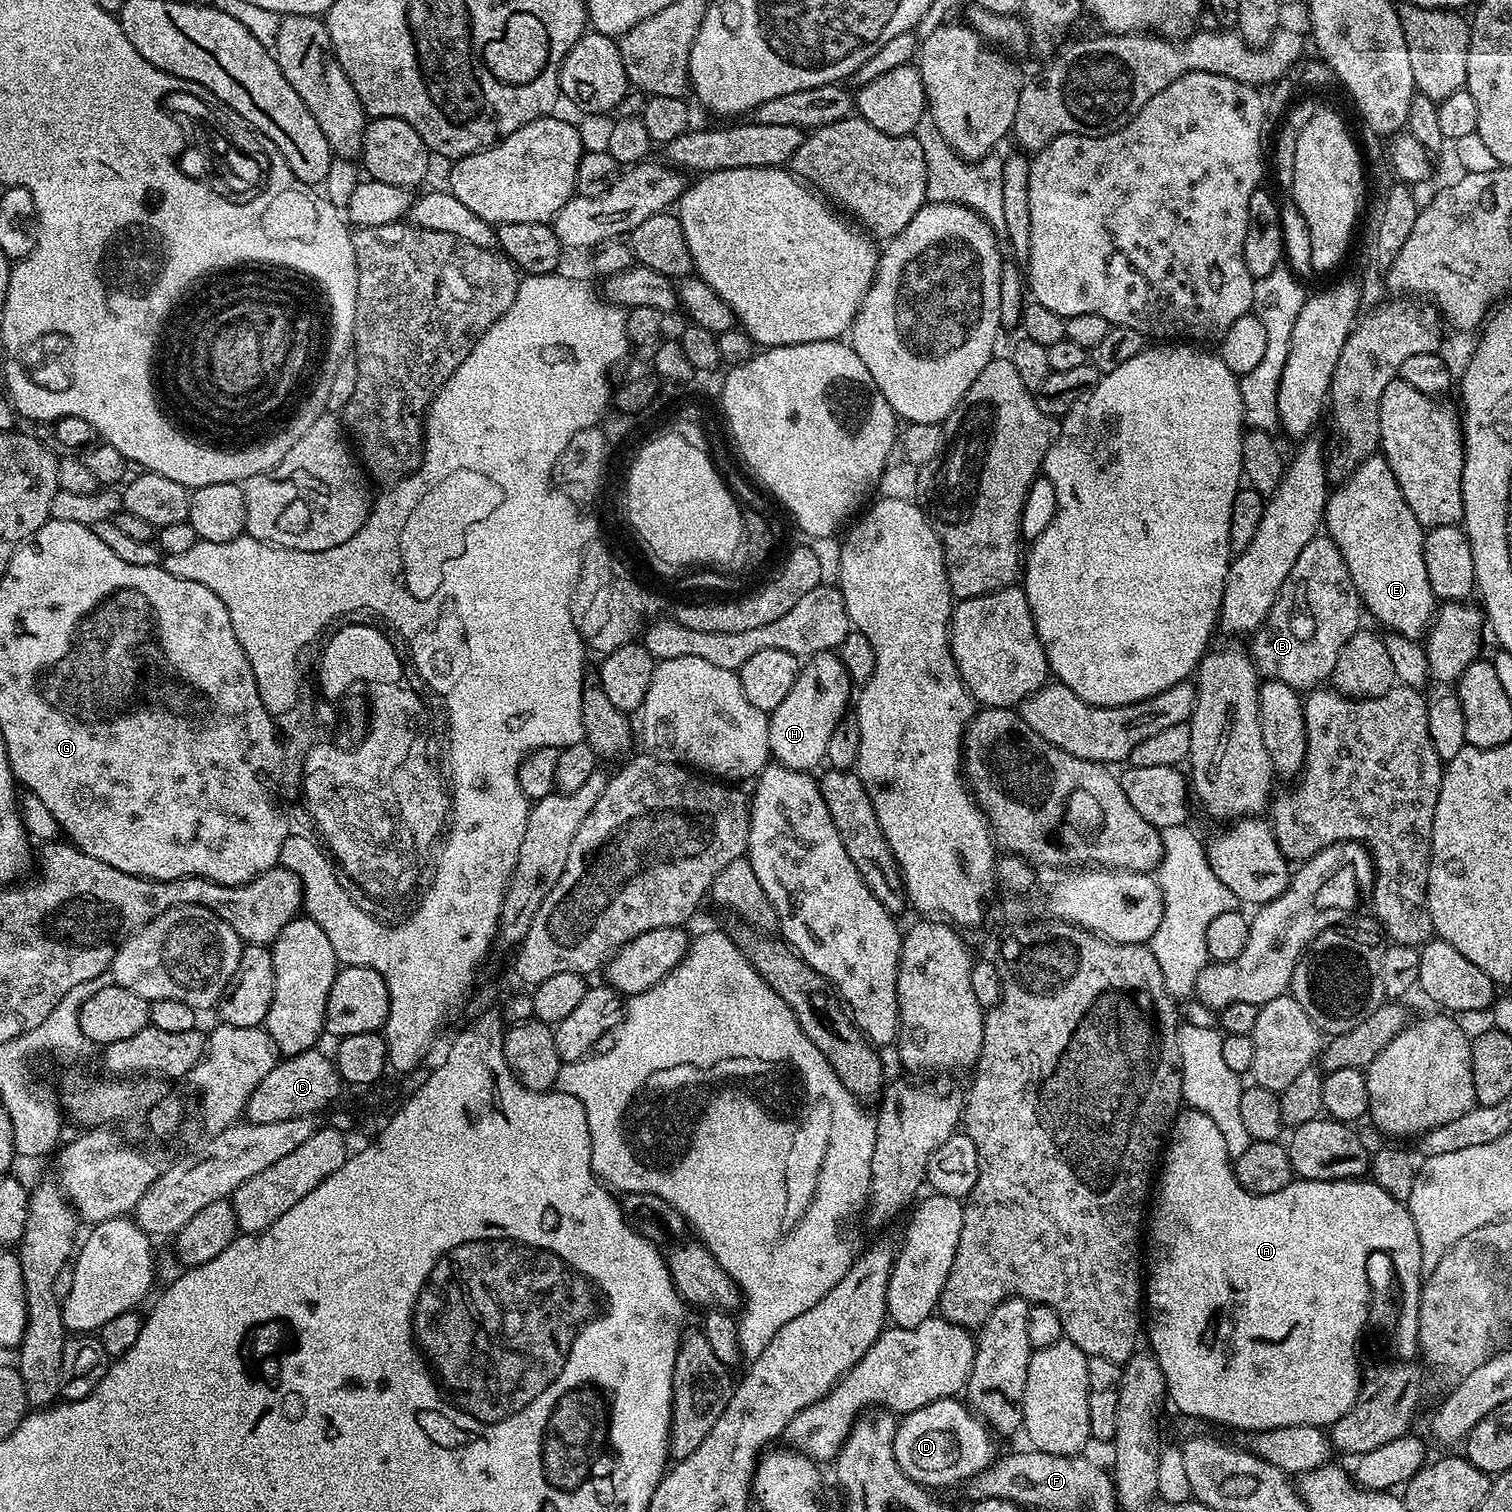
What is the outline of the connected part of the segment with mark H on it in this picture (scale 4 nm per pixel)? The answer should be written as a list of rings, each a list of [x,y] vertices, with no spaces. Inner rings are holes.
[[[835,651],[807,657],[800,665],[798,678],[794,678],[794,686],[790,686],[790,694],[782,698],[781,704],[768,717],[768,750],[771,759],[790,770],[806,773],[816,770],[812,768],[822,764],[830,733],[849,711],[853,696],[852,679],[846,674],[846,666],[842,666]]]

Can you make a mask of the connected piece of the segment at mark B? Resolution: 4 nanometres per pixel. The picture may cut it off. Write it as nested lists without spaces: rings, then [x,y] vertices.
[[[1317,534],[1313,540],[1306,542],[1305,548],[1302,549],[1302,554],[1298,554],[1298,562],[1294,562],[1294,570],[1290,570],[1286,582],[1282,582],[1282,590],[1276,596],[1276,601],[1270,610],[1270,614],[1251,637],[1251,640],[1253,639],[1252,646],[1250,645],[1251,658],[1256,668],[1259,669],[1265,677],[1286,682],[1286,686],[1297,690],[1315,689],[1317,686],[1323,685],[1325,681],[1331,677],[1332,671],[1334,670],[1334,662],[1338,662],[1338,654],[1342,654],[1342,646],[1346,646],[1346,642],[1350,642],[1352,635],[1361,627],[1360,612],[1362,616],[1360,595],[1356,593],[1356,587],[1350,578],[1350,574],[1346,570],[1346,562],[1342,558],[1338,546],[1332,541],[1331,536],[1327,534]]]

